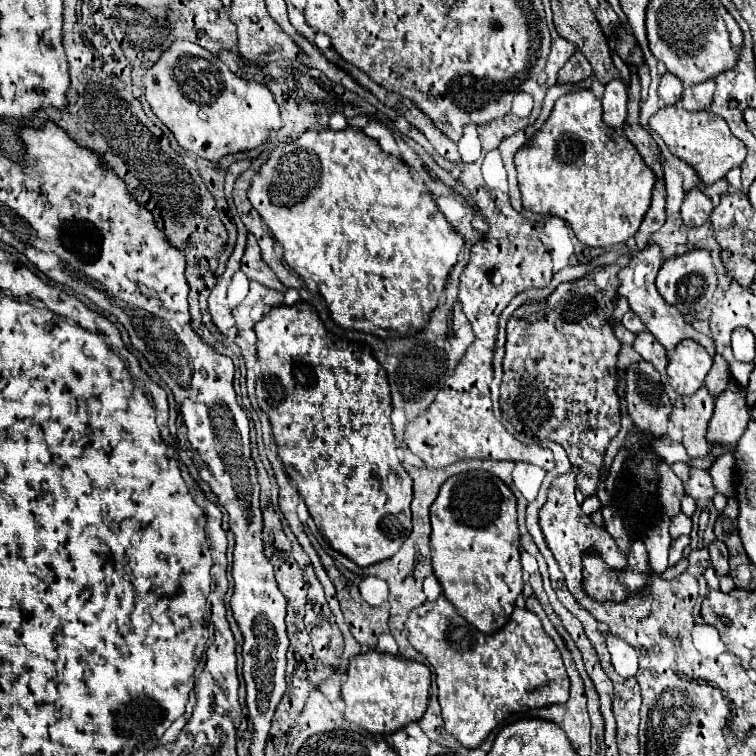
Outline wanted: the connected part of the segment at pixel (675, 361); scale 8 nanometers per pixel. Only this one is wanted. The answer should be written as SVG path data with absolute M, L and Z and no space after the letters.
M684 339L668 357L668 381L680 395L694 395L702 387L710 365L712 357L708 351L700 343Z

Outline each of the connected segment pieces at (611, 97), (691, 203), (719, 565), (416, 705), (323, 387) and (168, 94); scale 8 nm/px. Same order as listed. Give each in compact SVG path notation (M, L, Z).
M614 79L606 85L602 107L604 107L604 123L608 123L612 129L620 129L624 125L624 119L628 115L628 91L624 81Z
M700 189L686 193L686 199L680 209L680 215L686 227L698 227L706 223L710 213L712 213L712 201Z
M714 541L714 543L710 543L708 551L710 551L710 563L716 569L716 573L718 575L728 575L730 573L730 567L728 567L728 549L724 547L724 543Z
M370 651L350 659L348 679L342 685L346 703L344 719L374 735L392 735L412 721L420 721L430 697L430 669L418 661L404 661L394 655Z
M306 301L290 307L272 307L270 313L256 323L254 331L258 335L256 345L260 363L256 381L258 405L272 423L278 457L308 505L318 531L332 549L360 567L392 557L412 533L412 477L396 455L390 421L390 385L384 367L380 367L366 343L330 337L316 309Z
M174 41L162 53L162 57L144 75L144 91L152 111L174 133L180 147L208 161L218 161L224 155L256 149L268 141L272 131L278 131L282 127L278 105L272 97L272 91L266 85L240 79L226 65L218 67L214 55L192 41Z

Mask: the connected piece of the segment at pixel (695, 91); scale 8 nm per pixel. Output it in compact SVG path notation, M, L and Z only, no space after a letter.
M708 79L696 87L686 87L682 93L682 107L686 111L708 111L714 99L716 83L714 79Z

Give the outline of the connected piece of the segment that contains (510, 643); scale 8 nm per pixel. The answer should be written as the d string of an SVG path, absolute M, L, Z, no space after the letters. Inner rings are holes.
M440 595L436 601L426 601L412 611L406 623L406 635L412 647L420 655L424 655L428 663L434 667L446 731L468 749L476 749L498 723L502 723L514 713L568 701L570 681L560 651L556 651L556 645L542 629L540 619L528 609L516 607L514 613L510 615L510 621L502 629L486 635L474 629L464 617L460 617L452 607L452 603L448 603L448 599Z

